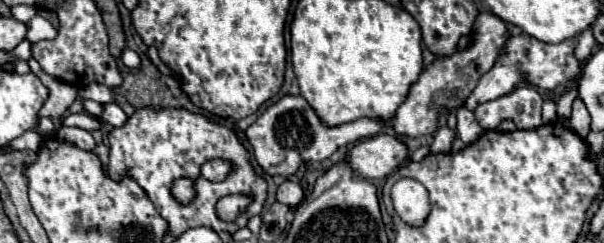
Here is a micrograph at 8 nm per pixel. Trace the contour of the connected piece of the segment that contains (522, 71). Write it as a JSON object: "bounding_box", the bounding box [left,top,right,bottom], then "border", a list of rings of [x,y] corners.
{"bounding_box":[465,35,581,111],"border":[[[511,35],[505,41],[505,45],[501,47],[499,59],[495,61],[493,69],[487,71],[479,79],[477,87],[469,95],[469,99],[465,103],[467,109],[475,111],[477,105],[507,95],[507,93],[511,93],[515,89],[517,83],[523,83],[523,81],[531,83],[535,87],[541,87],[541,89],[555,89],[557,85],[573,81],[581,71],[579,61],[575,57],[575,47],[577,47],[575,39],[567,39],[567,41],[561,41],[557,45],[547,45],[547,43],[543,43],[543,41],[539,41],[539,39],[531,37],[531,35]]]}

